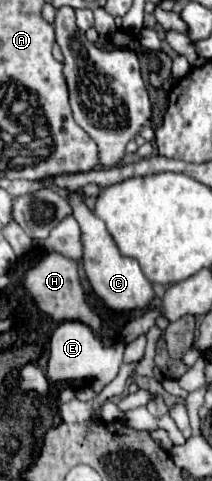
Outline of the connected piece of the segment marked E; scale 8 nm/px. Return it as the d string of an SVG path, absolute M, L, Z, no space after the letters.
M77 320L64 321L58 325L52 334L52 352L50 352L50 360L48 360L48 378L54 382L62 382L62 380L90 380L90 388L94 392L102 392L104 386L108 386L122 364L122 352L124 352L124 344L118 342L110 348L96 348L93 350L95 335L93 331Z

